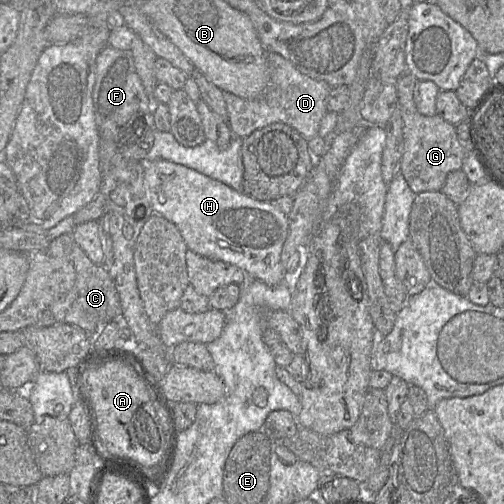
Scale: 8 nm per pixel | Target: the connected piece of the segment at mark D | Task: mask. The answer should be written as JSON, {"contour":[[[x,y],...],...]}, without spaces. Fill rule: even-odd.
{"contour":[[[267,52],[269,81],[262,93],[253,99],[244,99],[223,91],[227,107],[227,123],[232,133],[245,138],[252,132],[273,123],[284,123],[298,131],[307,140],[318,136],[320,123],[328,112],[326,98],[331,86],[301,73],[289,60],[275,52]]]}

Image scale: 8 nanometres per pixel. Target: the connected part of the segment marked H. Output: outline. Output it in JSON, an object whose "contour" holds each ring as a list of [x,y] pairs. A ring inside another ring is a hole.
{"contour":[[[167,160],[140,161],[144,167],[144,189],[153,213],[162,215],[180,231],[188,249],[241,268],[248,278],[268,285],[278,285],[290,276],[281,261],[281,251],[288,233],[288,217],[274,203],[249,197],[221,181],[192,168]]]}

